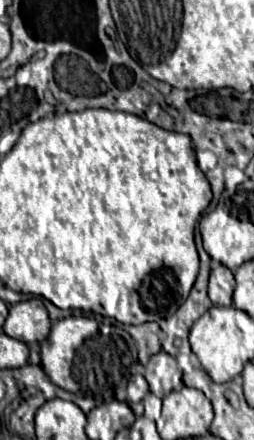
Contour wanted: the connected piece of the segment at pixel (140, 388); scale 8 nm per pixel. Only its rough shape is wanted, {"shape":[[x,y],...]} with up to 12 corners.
{"shape":[[142,375],[128,379],[128,399],[138,403],[148,393],[148,383]]}

